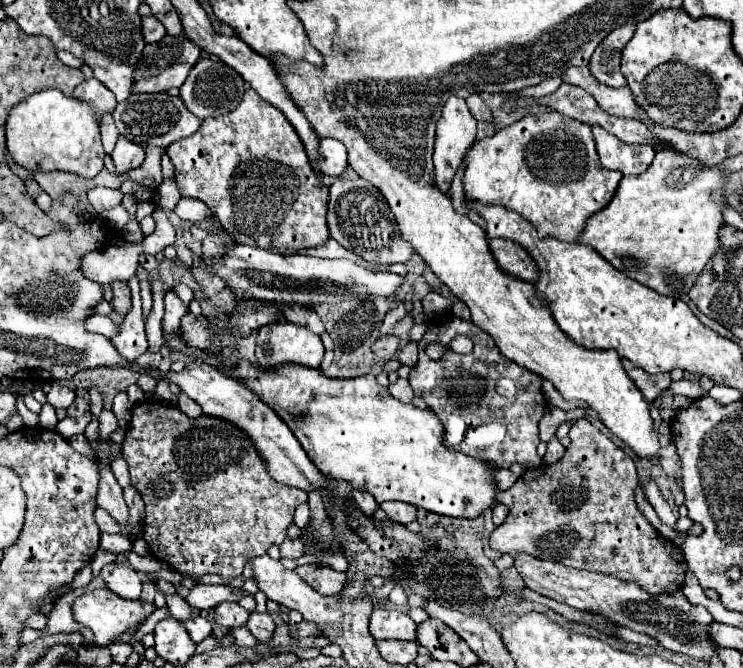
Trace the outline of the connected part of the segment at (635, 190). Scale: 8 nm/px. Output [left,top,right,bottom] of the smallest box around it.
[579,149,727,297]

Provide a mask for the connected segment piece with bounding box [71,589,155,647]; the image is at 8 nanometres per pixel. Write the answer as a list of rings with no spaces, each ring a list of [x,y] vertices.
[[[95,589],[89,593],[83,593],[75,599],[75,603],[71,605],[73,609],[73,619],[81,625],[91,629],[93,633],[93,645],[95,647],[103,647],[109,645],[117,635],[121,635],[123,631],[127,631],[133,623],[141,623],[145,621],[155,607],[151,603],[141,603],[141,601],[129,601],[129,599],[121,599],[119,595],[115,595],[109,589]]]

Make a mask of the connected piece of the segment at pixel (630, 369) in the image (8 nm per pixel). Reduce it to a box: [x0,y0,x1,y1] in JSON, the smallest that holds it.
[621,359,671,401]

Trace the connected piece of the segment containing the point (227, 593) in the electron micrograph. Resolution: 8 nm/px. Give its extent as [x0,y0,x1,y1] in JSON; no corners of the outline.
[185,585,237,611]

